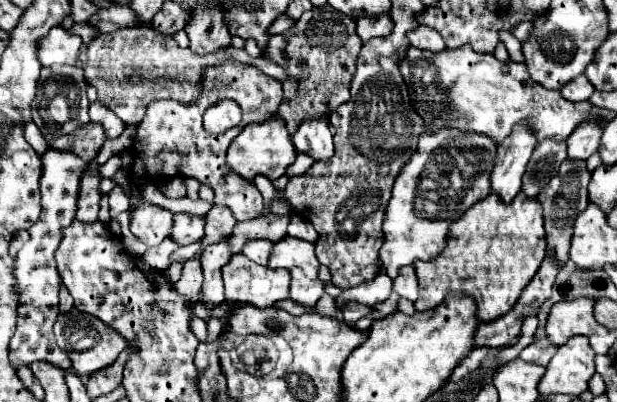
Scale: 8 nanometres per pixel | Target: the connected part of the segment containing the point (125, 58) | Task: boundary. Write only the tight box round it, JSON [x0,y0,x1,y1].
[83,26,287,124]

